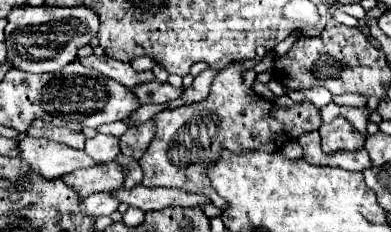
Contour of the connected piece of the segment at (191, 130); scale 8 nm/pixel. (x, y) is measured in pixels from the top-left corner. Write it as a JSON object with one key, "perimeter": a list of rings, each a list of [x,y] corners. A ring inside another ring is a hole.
{"perimeter":[[[232,63],[218,71],[208,99],[154,115],[156,135],[140,159],[140,167],[144,171],[142,183],[146,187],[178,187],[190,193],[202,193],[210,197],[216,207],[224,209],[228,203],[212,189],[212,183],[208,181],[208,165],[214,165],[224,149],[236,155],[248,151],[274,153],[280,151],[286,141],[294,141],[302,133],[316,131],[322,125],[320,109],[314,103],[302,101],[282,109],[246,87],[244,73],[246,67]]]}

